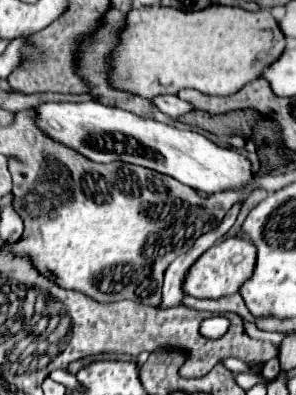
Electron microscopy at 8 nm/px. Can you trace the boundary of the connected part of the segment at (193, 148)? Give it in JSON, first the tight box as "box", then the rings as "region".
{"box":[34,101,254,193],"region":[[[84,101],[84,103],[42,103],[34,111],[36,111],[34,123],[46,137],[78,151],[80,155],[84,155],[86,159],[90,159],[94,163],[122,161],[122,163],[142,165],[146,169],[154,169],[158,173],[170,175],[170,177],[178,179],[180,183],[184,183],[192,189],[206,191],[206,193],[220,193],[220,191],[236,189],[254,177],[254,173],[250,171],[248,159],[244,155],[238,155],[234,149],[218,147],[200,133],[176,129],[172,125],[164,125],[164,123],[158,123],[158,121],[152,121],[146,117],[138,117],[138,115],[122,111],[118,107],[106,107],[98,101]]]}

